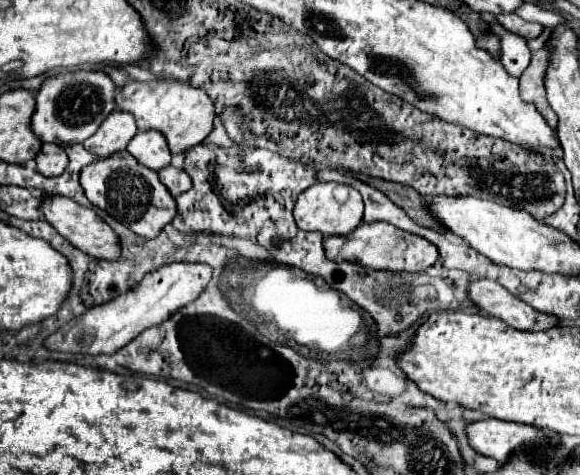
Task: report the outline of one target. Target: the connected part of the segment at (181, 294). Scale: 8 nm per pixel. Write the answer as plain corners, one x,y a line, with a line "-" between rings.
175,262
165,264
149,274
143,276
139,284
135,284
125,294
119,294
111,298
109,302
103,302
99,306
93,306
85,314
73,318
65,326
61,326
57,332
53,332
43,346
47,350
55,352
67,352
67,354
115,354
123,346
127,346
131,340
135,340
145,330
163,324
169,320
171,314
177,312
177,308
187,306
189,302
195,302
205,286
211,280
211,266
209,264
191,264
191,262

